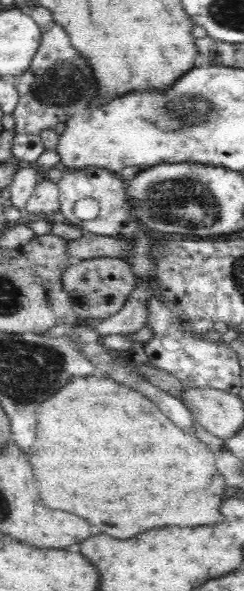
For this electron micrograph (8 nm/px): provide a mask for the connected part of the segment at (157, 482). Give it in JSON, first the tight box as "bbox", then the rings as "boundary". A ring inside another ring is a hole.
{"bbox":[30,374,226,540],"boundary":[[[100,374],[70,380],[68,384],[62,386],[62,390],[55,392],[50,400],[46,400],[38,408],[38,434],[36,434],[36,440],[34,440],[34,446],[32,446],[30,464],[32,464],[32,470],[34,470],[36,484],[40,488],[42,500],[48,508],[72,512],[72,514],[88,520],[94,526],[102,526],[106,534],[110,534],[114,538],[120,538],[120,540],[132,538],[132,536],[136,536],[144,530],[150,530],[150,528],[206,526],[206,524],[218,524],[218,522],[224,520],[224,516],[220,514],[220,504],[222,504],[222,492],[224,492],[226,484],[224,484],[224,476],[220,476],[220,472],[214,468],[216,458],[214,458],[212,450],[205,443],[202,443],[198,437],[190,436],[186,432],[182,432],[180,428],[176,428],[174,423],[168,420],[168,416],[162,413],[147,396]]]}

